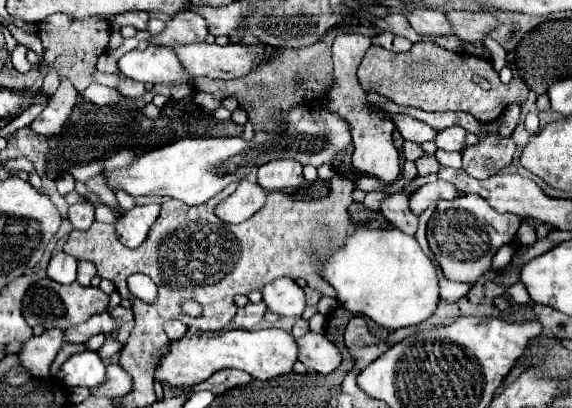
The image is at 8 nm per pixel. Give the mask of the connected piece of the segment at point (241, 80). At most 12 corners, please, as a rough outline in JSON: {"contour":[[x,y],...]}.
{"contour":[[340,28],[302,49],[274,49],[248,75],[200,77],[198,91],[234,95],[254,127],[278,107],[320,101]]}

